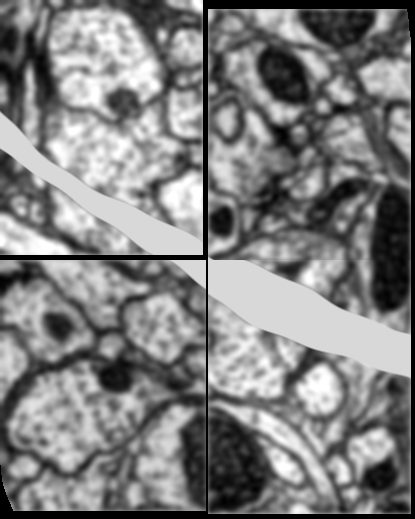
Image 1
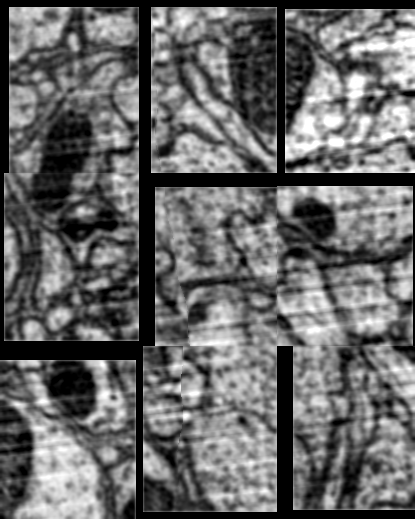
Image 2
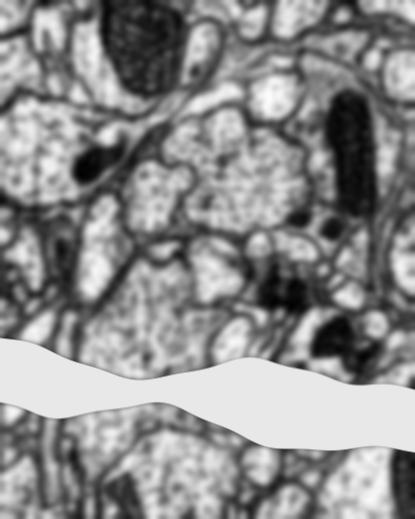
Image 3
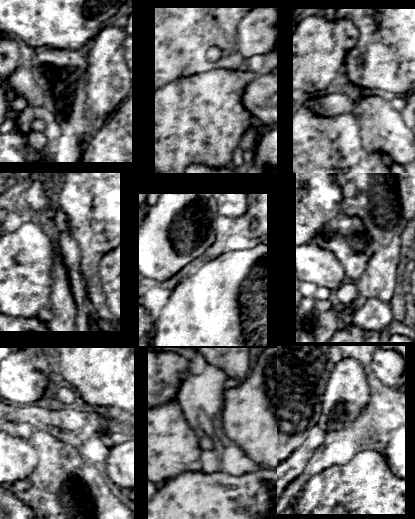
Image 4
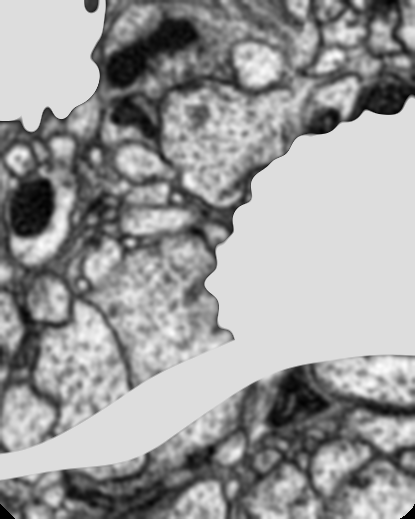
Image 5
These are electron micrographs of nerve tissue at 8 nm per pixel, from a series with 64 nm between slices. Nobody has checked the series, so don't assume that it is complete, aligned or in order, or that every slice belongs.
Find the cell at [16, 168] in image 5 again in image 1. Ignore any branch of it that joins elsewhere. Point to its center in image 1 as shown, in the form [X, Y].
[338, 90]

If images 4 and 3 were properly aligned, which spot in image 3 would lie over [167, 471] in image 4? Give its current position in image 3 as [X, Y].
[12, 95]

